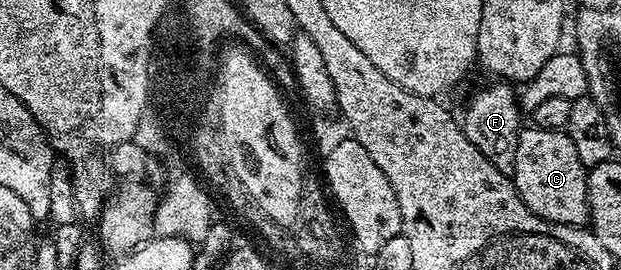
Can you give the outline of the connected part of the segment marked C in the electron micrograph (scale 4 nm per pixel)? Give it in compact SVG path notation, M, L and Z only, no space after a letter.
M525 127L520 134L511 179L522 202L526 202L528 209L543 220L552 224L577 226L589 223L586 165L578 158L578 150L574 150L574 142L570 142L567 131L555 132L549 128Z

